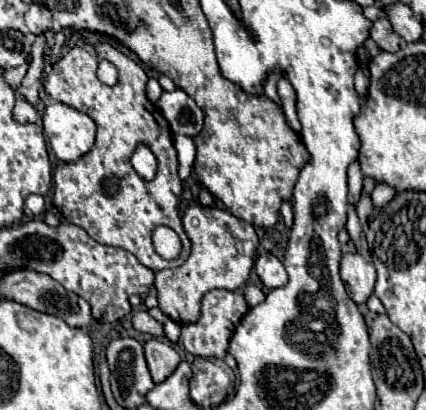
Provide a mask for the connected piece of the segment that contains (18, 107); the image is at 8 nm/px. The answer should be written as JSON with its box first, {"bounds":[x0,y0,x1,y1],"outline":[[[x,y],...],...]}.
{"bounds":[14,99,38,125],"outline":[[[18,99],[14,105],[14,121],[24,125],[24,123],[36,123],[36,119],[38,119],[36,109],[30,103],[26,103],[24,99]]]}

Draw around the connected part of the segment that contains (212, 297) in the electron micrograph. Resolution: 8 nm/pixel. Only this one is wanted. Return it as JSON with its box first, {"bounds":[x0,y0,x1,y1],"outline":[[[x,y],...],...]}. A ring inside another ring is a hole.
{"bounds":[180,289,248,359],"outline":[[[214,289],[204,295],[202,299],[202,315],[196,323],[182,325],[180,341],[184,349],[196,357],[218,357],[224,359],[228,353],[228,341],[232,337],[234,327],[240,323],[240,319],[248,313],[248,305],[244,301],[244,295],[240,291],[226,291],[226,289]]]}

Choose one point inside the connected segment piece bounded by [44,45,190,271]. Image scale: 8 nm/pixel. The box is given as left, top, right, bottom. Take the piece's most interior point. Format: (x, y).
(101, 193)

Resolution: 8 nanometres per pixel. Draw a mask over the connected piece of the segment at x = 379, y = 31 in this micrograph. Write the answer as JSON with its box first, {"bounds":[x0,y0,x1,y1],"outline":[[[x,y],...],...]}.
{"bounds":[370,17,400,53],"outline":[[[380,17],[378,21],[374,21],[374,27],[370,31],[370,37],[376,41],[376,45],[388,53],[396,53],[400,49],[400,37],[398,33],[394,33],[388,17]]]}

